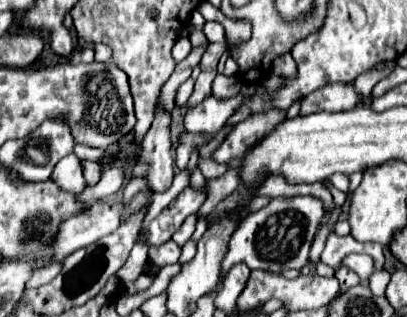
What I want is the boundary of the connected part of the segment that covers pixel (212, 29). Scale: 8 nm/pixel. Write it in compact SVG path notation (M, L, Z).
M208 21L203 27L203 33L209 43L223 43L225 41L225 31L223 26L215 21Z

